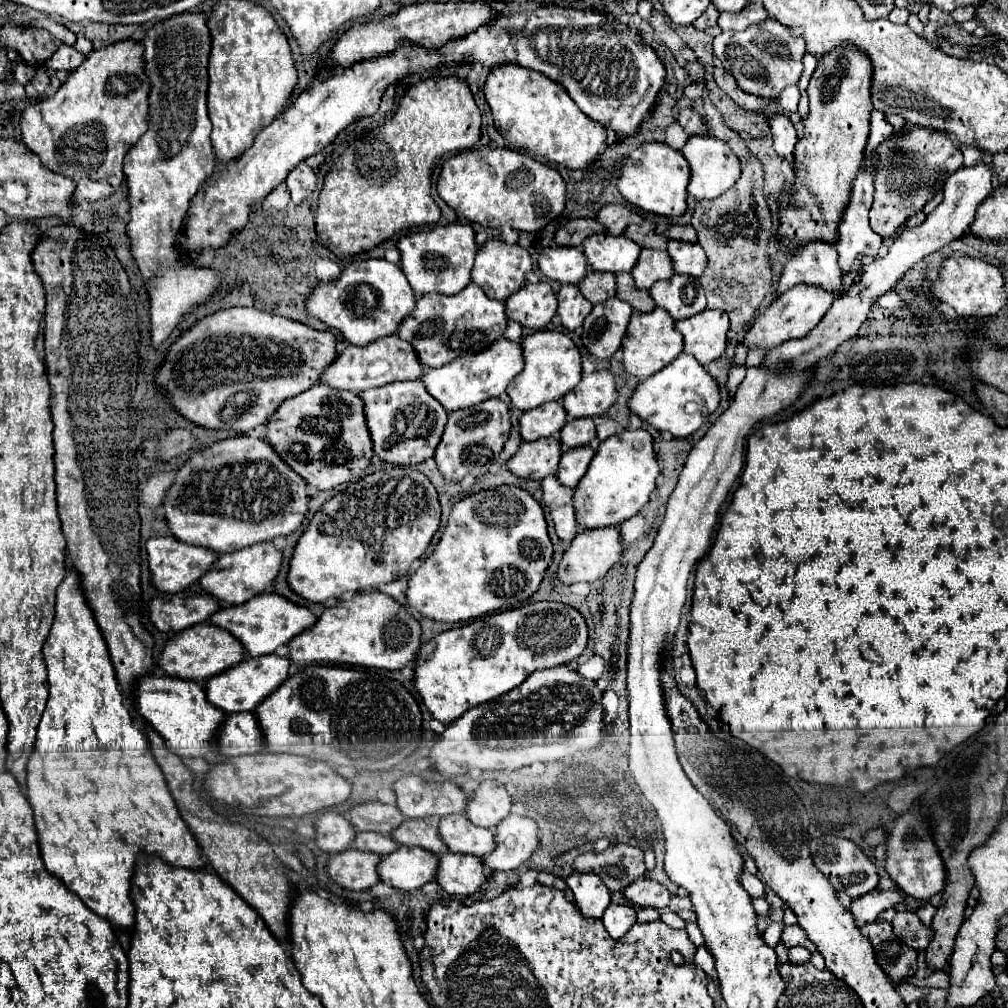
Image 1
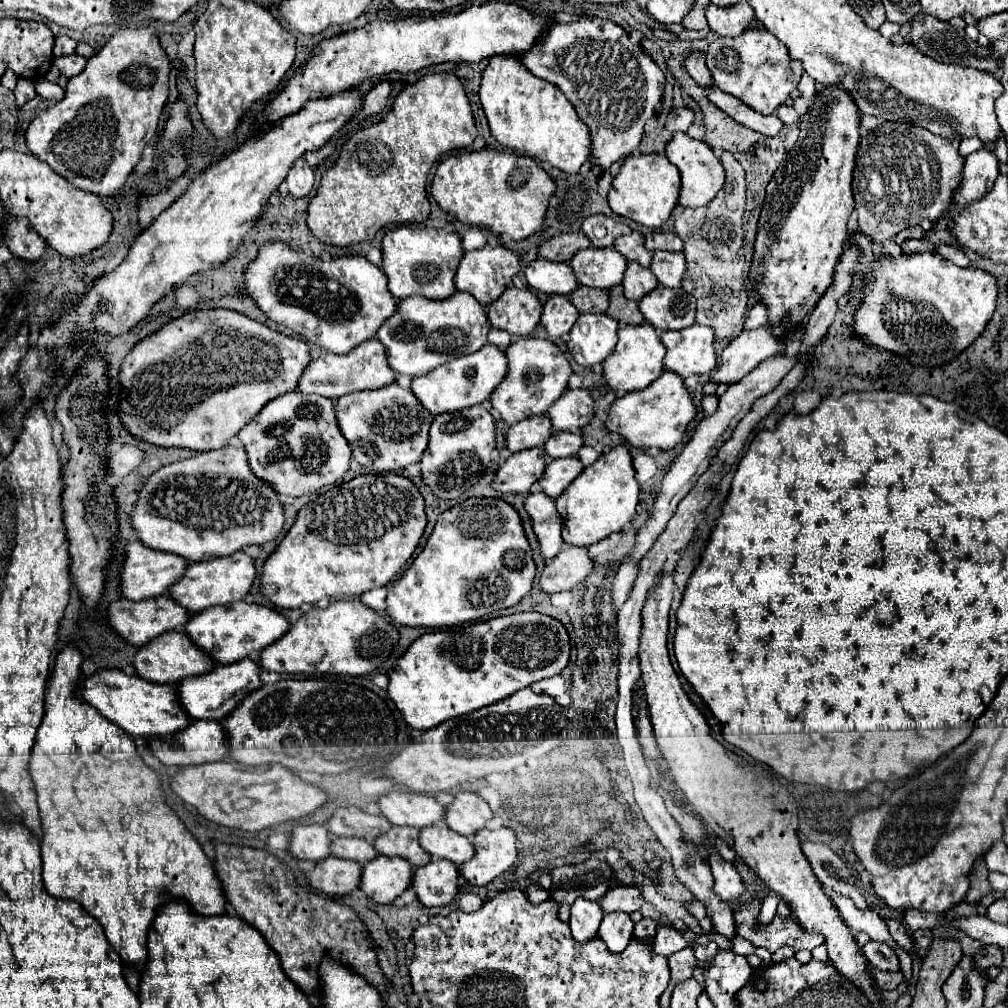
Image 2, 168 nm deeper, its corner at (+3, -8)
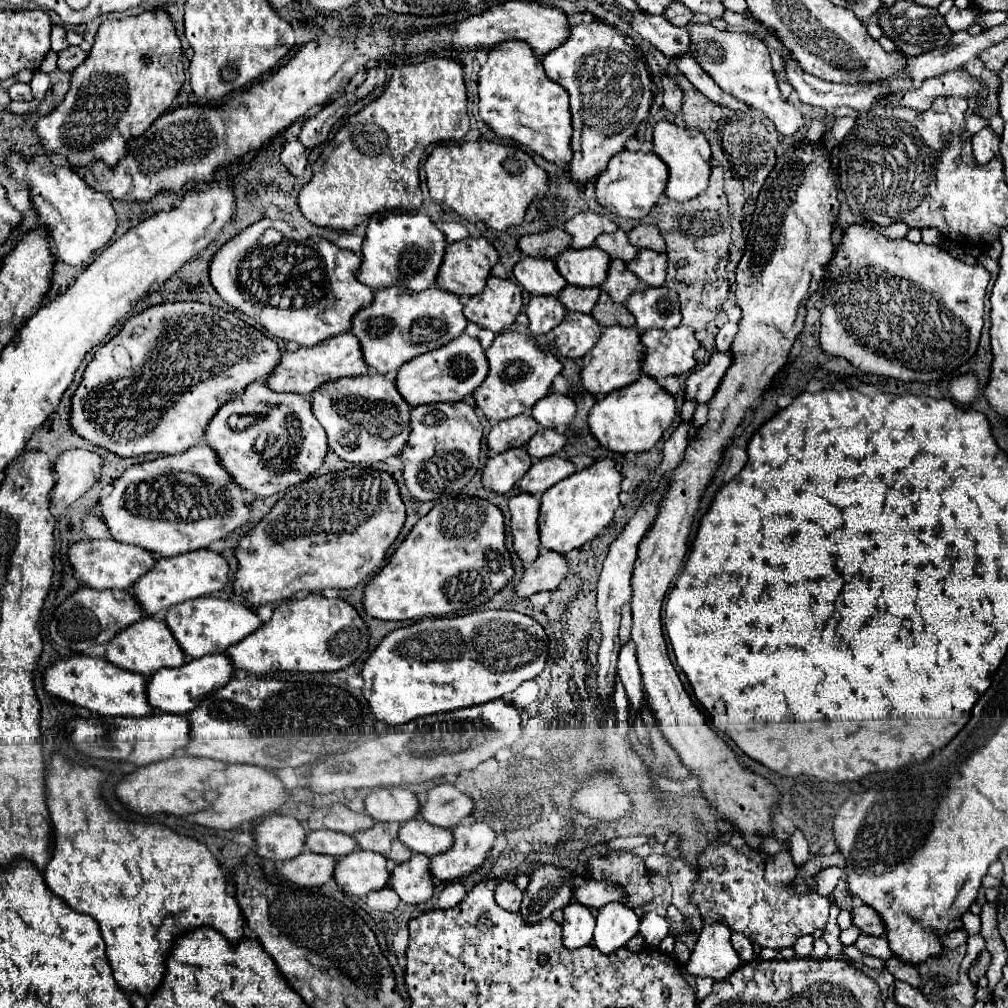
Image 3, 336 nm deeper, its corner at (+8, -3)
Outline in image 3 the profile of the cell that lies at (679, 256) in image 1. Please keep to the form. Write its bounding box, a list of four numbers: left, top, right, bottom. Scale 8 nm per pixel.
[628,249,668,287]

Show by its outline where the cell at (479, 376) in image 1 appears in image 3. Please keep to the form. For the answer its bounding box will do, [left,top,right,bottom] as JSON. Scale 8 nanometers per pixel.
[396,335,490,405]

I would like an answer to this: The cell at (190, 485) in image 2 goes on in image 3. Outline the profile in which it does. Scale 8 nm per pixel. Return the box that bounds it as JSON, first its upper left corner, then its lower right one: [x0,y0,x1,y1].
[100,445,252,557]

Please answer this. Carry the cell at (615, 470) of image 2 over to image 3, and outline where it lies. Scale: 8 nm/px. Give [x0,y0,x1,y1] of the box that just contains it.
[540,457,622,553]

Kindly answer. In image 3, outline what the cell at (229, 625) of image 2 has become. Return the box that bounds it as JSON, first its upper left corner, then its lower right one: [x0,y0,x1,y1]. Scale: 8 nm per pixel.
[164,597,264,659]

